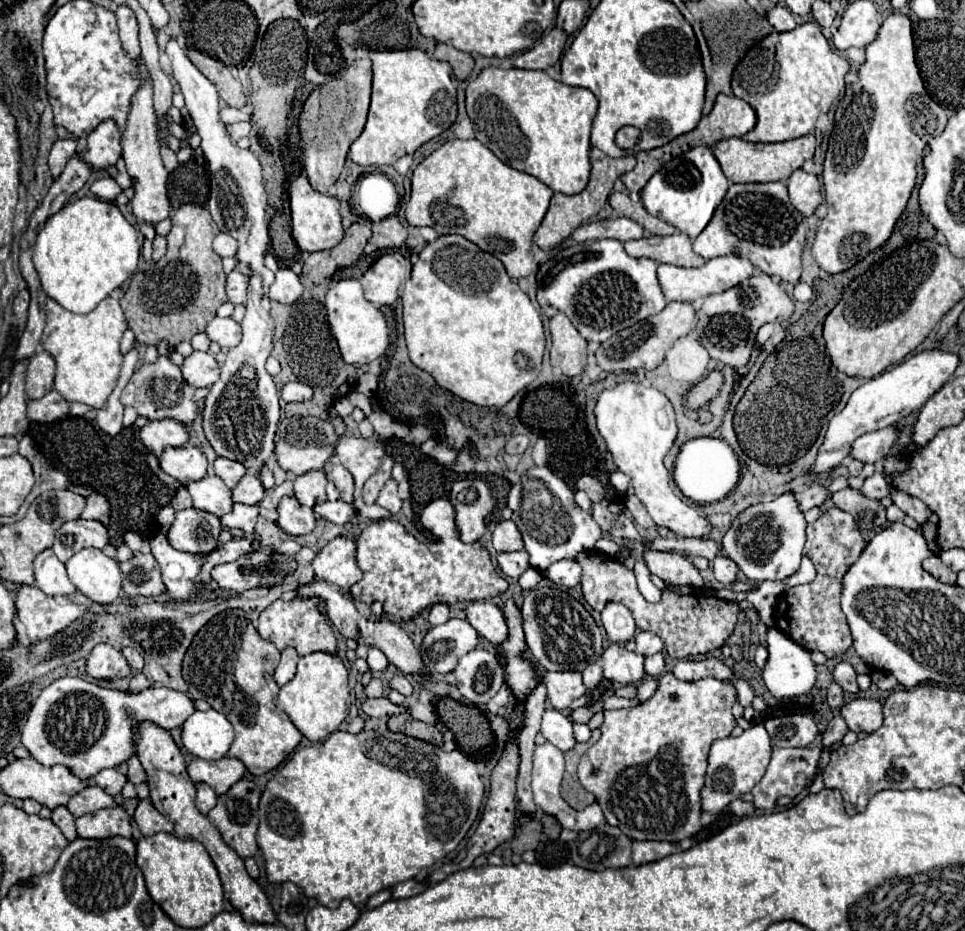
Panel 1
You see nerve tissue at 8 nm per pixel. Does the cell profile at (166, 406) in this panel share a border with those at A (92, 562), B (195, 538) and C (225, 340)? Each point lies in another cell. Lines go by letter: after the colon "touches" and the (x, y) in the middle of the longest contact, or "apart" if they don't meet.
A: apart
B: apart
C: apart

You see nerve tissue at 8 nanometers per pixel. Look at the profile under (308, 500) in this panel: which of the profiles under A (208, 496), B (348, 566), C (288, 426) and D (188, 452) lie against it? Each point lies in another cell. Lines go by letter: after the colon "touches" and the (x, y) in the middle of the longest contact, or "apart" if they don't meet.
A: apart
B: apart
C: touches (307, 472)
D: apart

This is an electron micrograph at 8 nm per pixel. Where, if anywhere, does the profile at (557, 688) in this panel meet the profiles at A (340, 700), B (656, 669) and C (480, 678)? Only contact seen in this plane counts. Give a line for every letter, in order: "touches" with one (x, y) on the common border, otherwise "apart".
A: apart
B: apart
C: apart

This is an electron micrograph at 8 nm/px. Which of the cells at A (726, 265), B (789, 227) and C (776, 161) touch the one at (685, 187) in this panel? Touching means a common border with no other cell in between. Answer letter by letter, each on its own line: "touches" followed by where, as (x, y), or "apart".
A: apart
B: touches (712, 213)
C: touches (719, 165)

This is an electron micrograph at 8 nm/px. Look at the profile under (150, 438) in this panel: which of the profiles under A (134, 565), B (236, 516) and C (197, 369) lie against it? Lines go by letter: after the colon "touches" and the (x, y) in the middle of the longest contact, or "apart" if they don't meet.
A: apart
B: apart
C: apart

